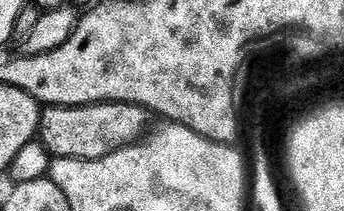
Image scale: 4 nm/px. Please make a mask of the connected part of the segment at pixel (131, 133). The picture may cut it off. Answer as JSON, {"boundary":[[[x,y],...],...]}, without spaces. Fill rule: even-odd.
{"boundary":[[[83,104],[81,108],[46,106],[40,112],[40,143],[49,150],[51,157],[64,160],[99,160],[122,148],[129,148],[143,139],[147,109],[139,104]]]}

